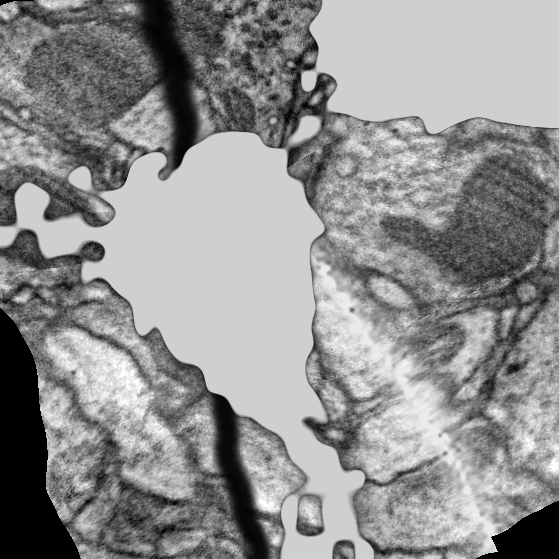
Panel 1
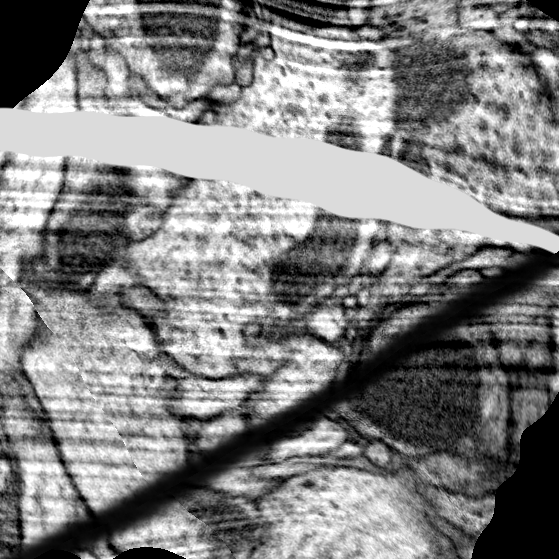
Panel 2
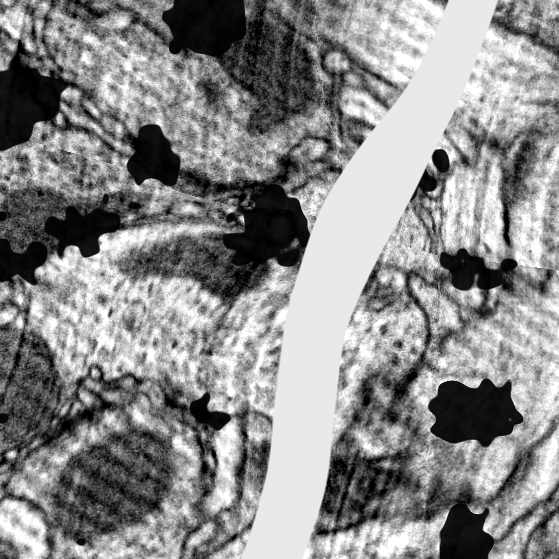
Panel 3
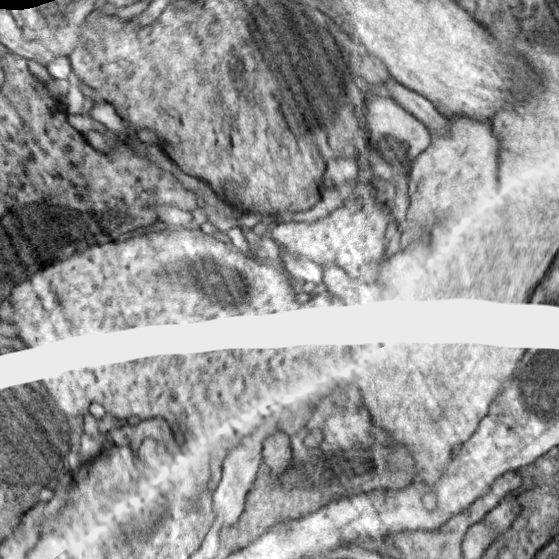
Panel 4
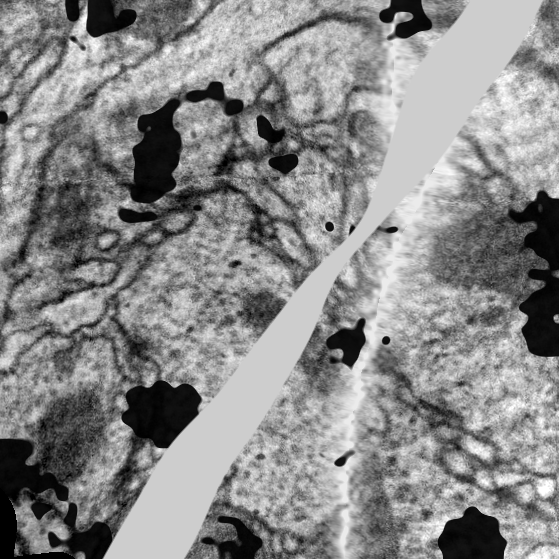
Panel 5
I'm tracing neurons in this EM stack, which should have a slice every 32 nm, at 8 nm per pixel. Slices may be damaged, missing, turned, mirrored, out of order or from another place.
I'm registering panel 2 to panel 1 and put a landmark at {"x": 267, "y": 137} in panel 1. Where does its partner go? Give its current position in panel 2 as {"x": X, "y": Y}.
{"x": 420, "y": 257}

